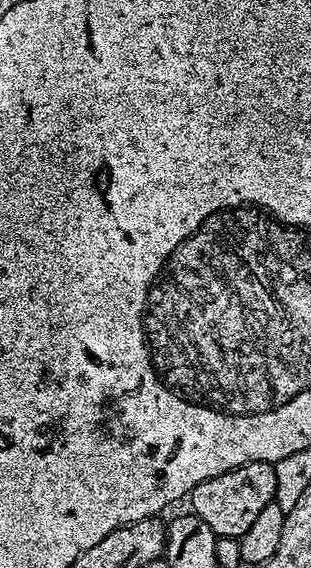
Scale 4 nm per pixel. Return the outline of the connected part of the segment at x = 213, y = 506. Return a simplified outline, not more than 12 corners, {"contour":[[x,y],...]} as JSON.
{"contour":[[249,462],[196,484],[189,509],[240,539],[274,501],[276,472]]}

